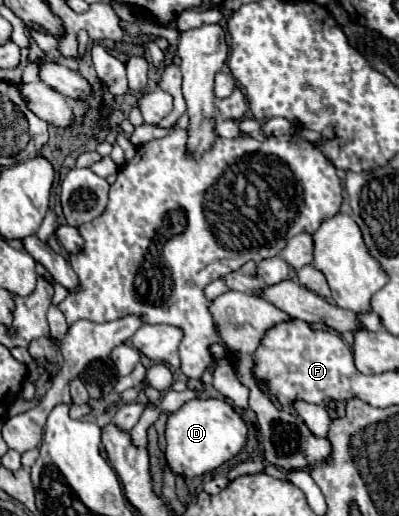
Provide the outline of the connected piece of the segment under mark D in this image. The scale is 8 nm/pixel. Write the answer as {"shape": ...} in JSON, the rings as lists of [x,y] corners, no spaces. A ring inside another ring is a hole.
{"shape":[[[190,400],[178,412],[168,416],[166,422],[166,446],[164,458],[172,474],[182,478],[196,478],[204,472],[218,468],[220,464],[234,458],[246,442],[246,422],[242,416],[224,400]]]}

